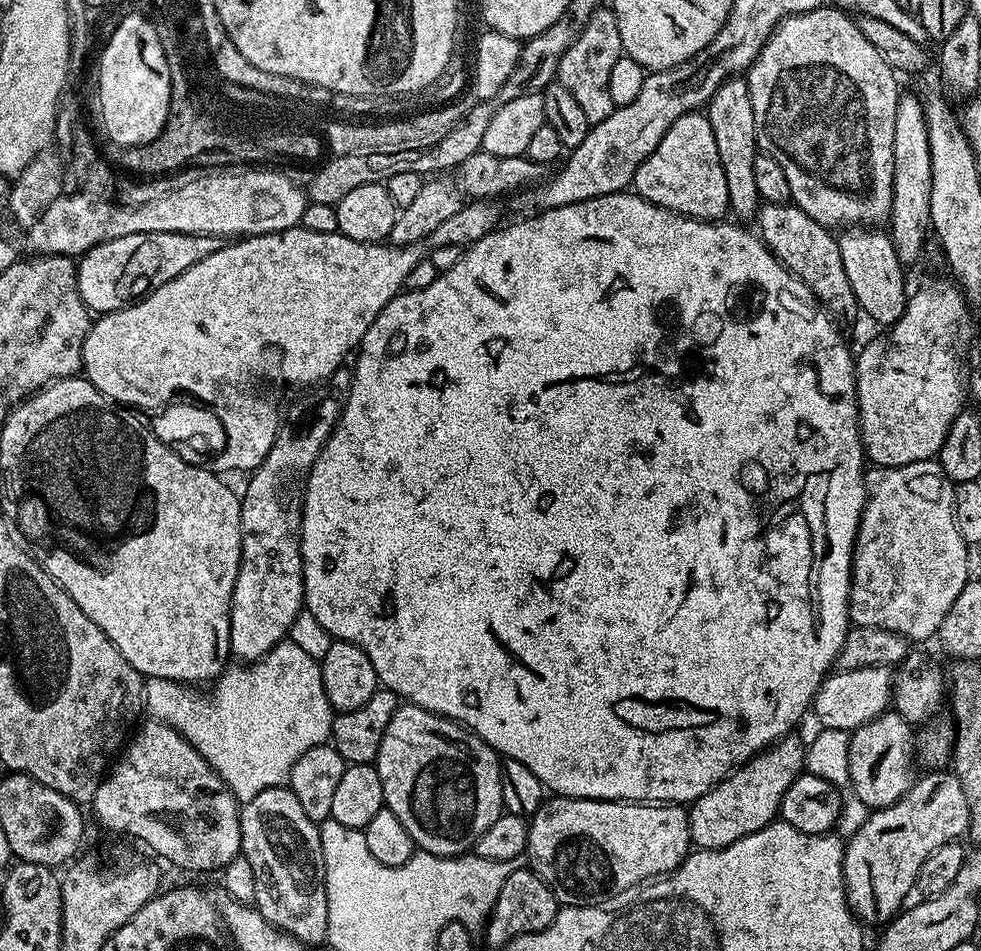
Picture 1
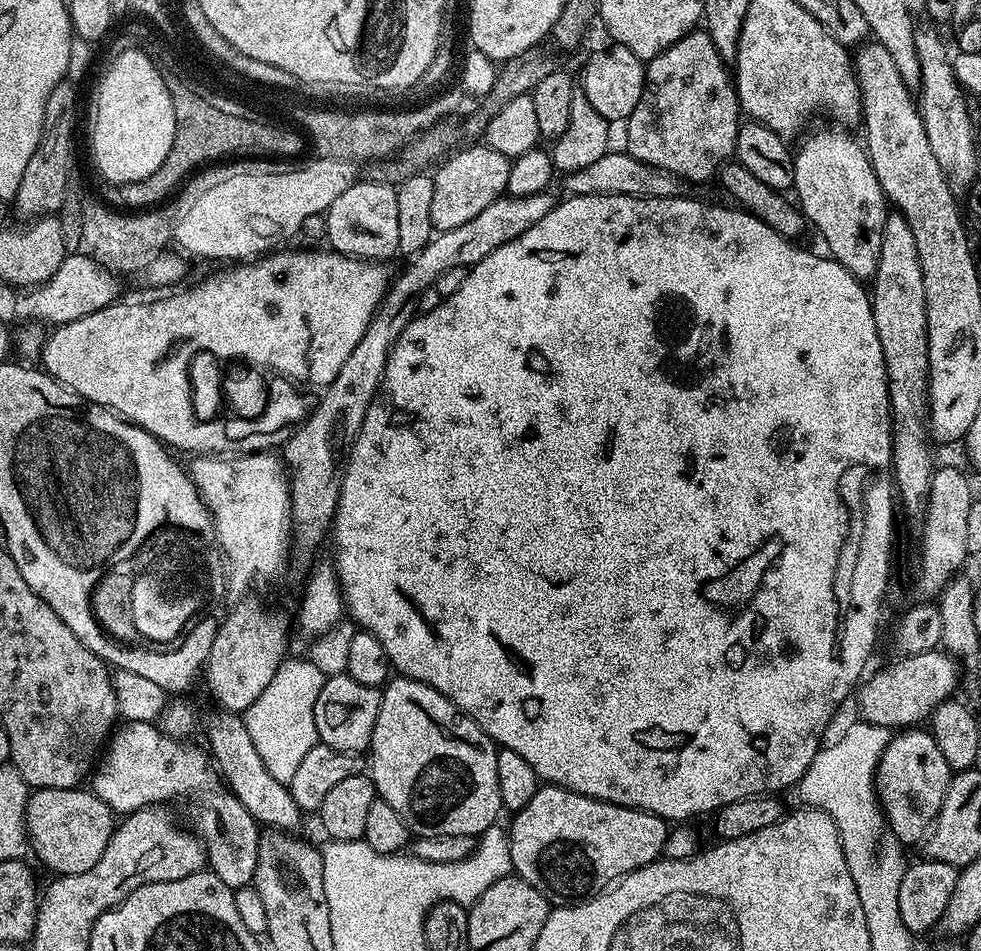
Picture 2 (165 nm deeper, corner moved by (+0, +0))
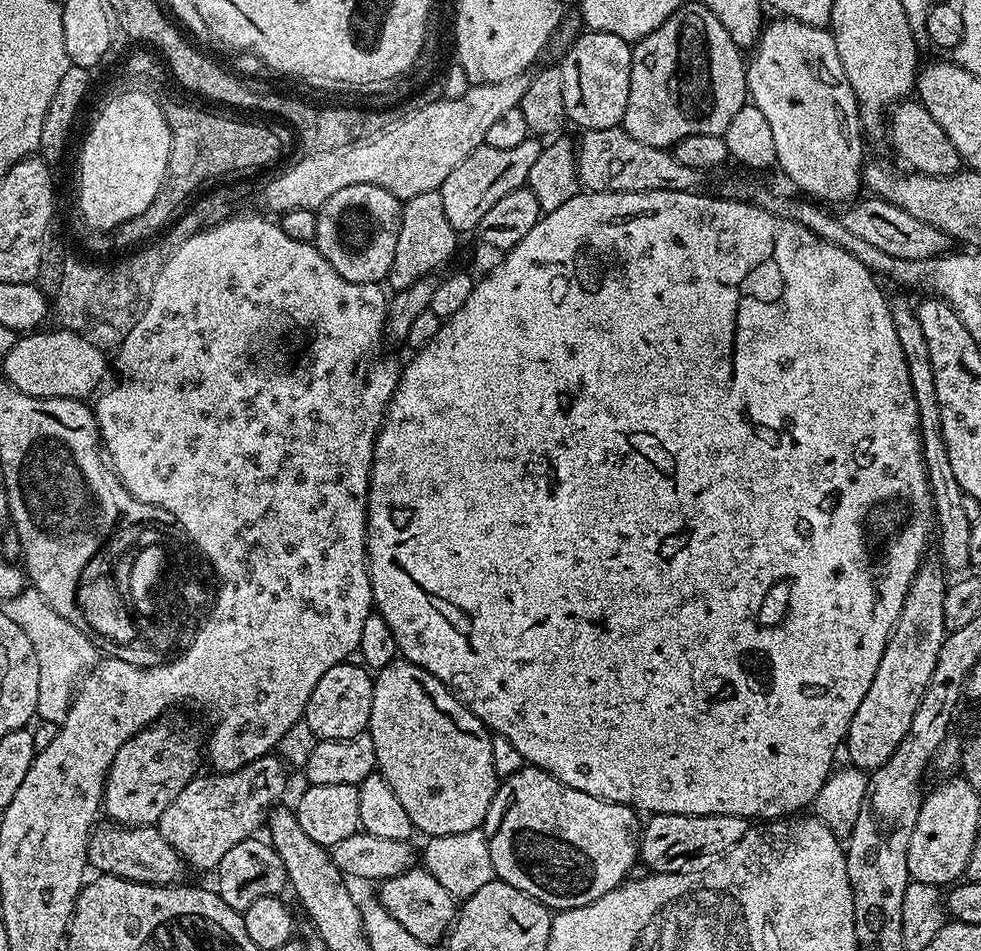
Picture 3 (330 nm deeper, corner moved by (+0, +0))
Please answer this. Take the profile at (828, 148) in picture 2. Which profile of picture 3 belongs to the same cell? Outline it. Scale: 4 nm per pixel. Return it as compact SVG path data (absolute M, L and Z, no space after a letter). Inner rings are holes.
M776 18L773 24L763 25L760 39L756 41L747 57L746 67L748 95L751 103L756 104L758 110L762 110L762 115L770 122L778 168L792 179L794 187L801 188L805 192L801 193L813 201L823 202L828 206L844 206L855 201L862 192L866 140L862 135L856 95L842 70L842 62L838 58L831 31L828 28L815 28L797 20Z

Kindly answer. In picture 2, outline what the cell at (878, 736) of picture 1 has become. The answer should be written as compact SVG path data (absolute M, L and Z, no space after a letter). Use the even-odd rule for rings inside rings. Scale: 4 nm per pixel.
M916 726L897 731L886 746L886 750L880 755L876 767L876 794L884 814L887 831L891 835L893 832L904 844L919 845L936 822L936 816L940 813L940 807L946 798L946 790L950 786L953 775L952 767L946 762L942 750L938 750L938 742L934 742L931 731L921 730Z

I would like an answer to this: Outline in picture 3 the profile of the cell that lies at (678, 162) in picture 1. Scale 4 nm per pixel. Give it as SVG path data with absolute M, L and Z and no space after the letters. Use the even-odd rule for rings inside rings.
M685 2L679 10L670 14L670 18L666 18L666 22L662 22L662 26L658 26L658 30L646 34L646 38L635 41L632 49L632 65L630 66L630 98L626 98L626 114L622 127L626 134L630 134L630 138L638 138L638 142L642 142L646 146L671 149L672 145L682 138L690 138L690 134L718 134L723 136L726 126L730 126L734 114L738 114L740 107L749 103L749 100L745 53L732 41L730 34L726 34L726 26L722 26L722 22L718 22L718 18L714 18L714 14L705 4L702 2L696 2L696 4Z

